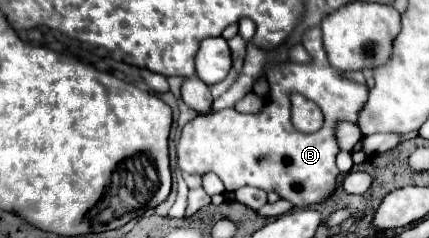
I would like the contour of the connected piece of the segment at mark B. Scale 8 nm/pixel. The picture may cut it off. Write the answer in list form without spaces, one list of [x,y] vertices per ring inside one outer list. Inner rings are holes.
[[[319,27],[305,31],[303,47],[313,57],[313,63],[281,63],[267,67],[271,93],[261,113],[245,115],[237,111],[217,111],[185,123],[177,143],[179,169],[183,173],[215,173],[225,183],[227,191],[237,191],[245,185],[275,191],[295,207],[315,205],[333,195],[339,175],[335,165],[335,155],[339,153],[335,127],[339,121],[357,123],[359,111],[367,103],[367,87],[343,79],[341,73],[329,67]],[[291,93],[301,93],[321,107],[325,123],[319,131],[301,133],[293,127],[289,109]]]

